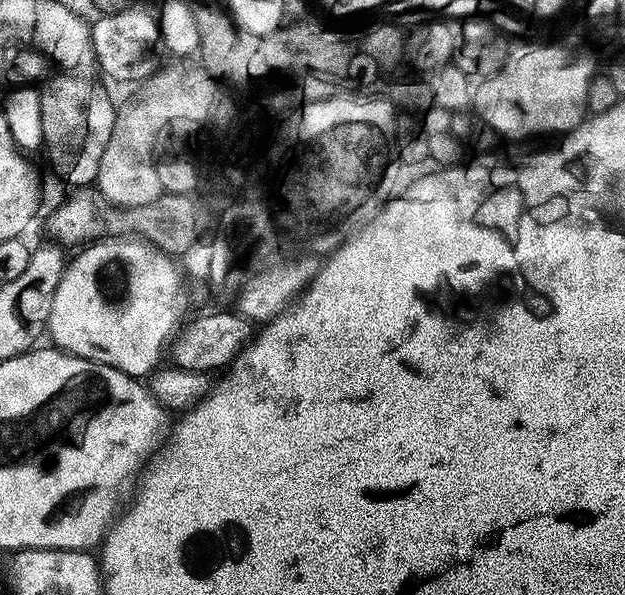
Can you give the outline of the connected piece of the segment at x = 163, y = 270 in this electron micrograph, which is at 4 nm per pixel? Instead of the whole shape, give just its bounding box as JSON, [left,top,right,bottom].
[46,234,190,378]

